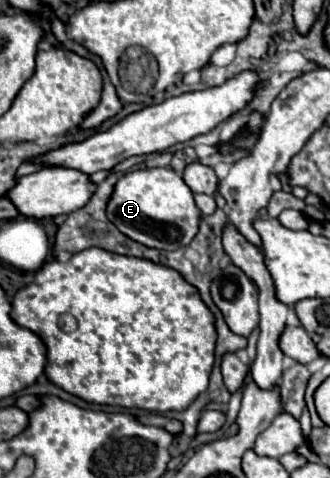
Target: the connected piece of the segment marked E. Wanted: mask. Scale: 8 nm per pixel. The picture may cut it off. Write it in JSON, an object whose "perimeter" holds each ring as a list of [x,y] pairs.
{"perimeter":[[[144,168],[124,174],[114,186],[106,216],[134,242],[158,250],[178,250],[188,246],[196,236],[200,222],[200,210],[194,204],[192,190],[172,168]]]}

